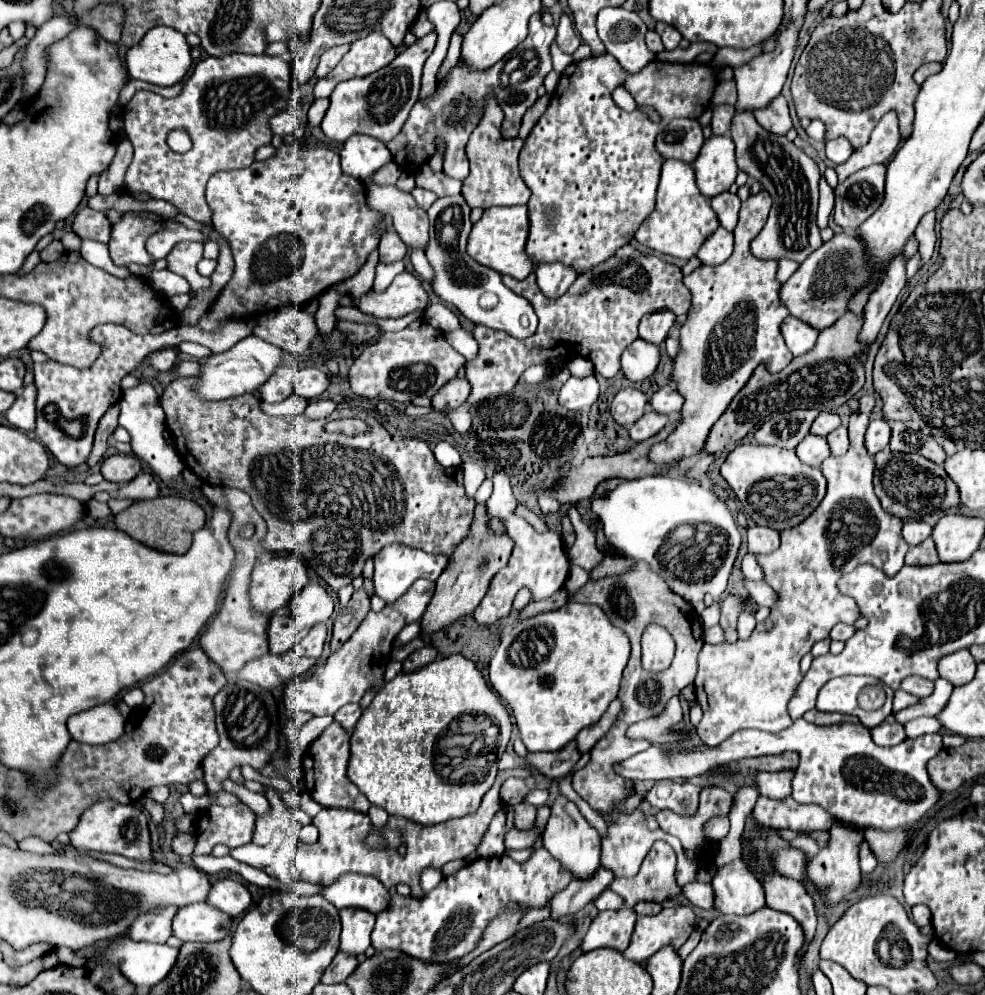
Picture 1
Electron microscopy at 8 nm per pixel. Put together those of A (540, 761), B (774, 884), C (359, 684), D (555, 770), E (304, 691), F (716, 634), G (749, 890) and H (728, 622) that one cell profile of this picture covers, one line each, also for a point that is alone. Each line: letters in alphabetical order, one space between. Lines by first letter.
A D
B
C E
F
G
H

